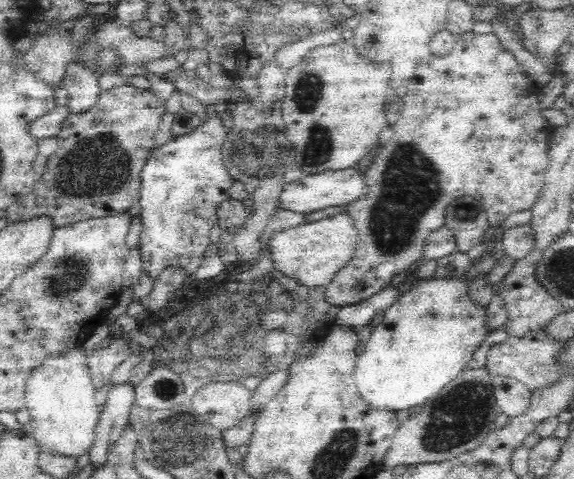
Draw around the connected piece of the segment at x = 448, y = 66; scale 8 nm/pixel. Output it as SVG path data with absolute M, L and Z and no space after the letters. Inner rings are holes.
M462 33L448 55L419 63L404 89L408 91L401 93L403 109L392 126L394 135L385 146L380 146L366 171L370 195L346 207L359 241L348 265L324 287L330 307L342 308L368 301L385 289L394 275L420 264L428 237L445 227L448 204L455 199L470 196L480 200L486 208L488 222L497 228L510 215L531 210L542 189L552 129L541 116L538 86L528 80L512 52L504 49L494 33Z

